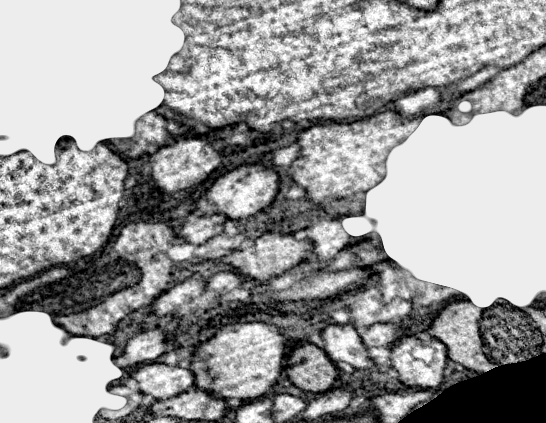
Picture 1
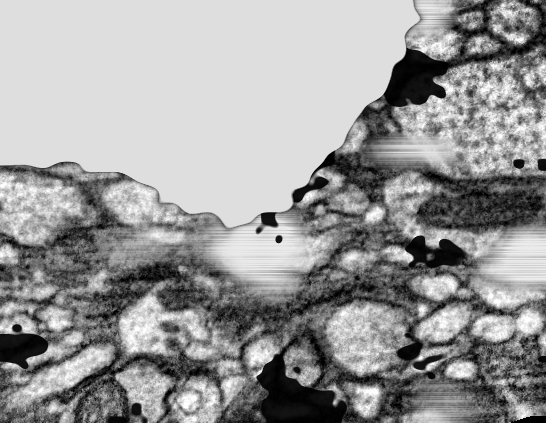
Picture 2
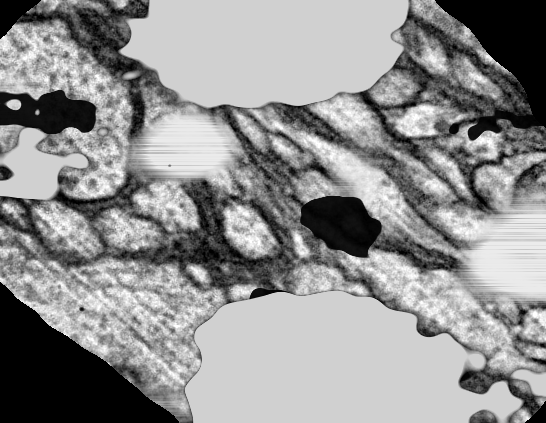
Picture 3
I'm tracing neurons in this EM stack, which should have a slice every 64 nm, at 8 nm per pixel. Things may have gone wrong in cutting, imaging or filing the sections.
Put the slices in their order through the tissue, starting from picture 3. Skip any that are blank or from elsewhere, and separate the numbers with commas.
3, 1, 2

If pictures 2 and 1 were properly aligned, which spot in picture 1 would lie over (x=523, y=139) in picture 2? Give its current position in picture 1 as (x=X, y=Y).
(x=13, y=239)

